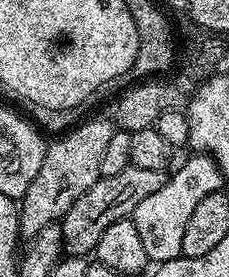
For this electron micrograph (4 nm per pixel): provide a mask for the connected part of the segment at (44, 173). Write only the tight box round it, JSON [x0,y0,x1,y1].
[19,118,116,237]

